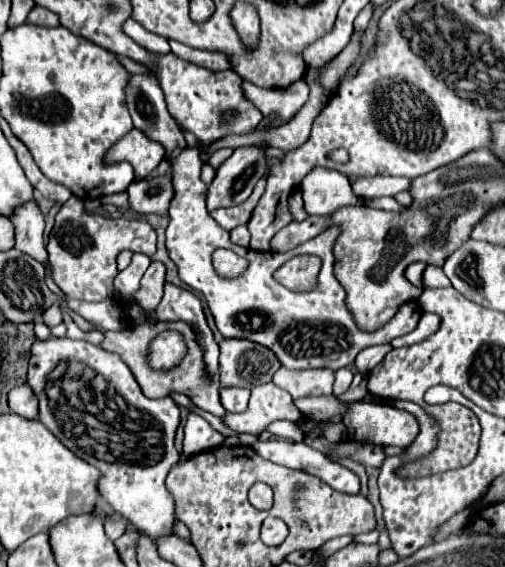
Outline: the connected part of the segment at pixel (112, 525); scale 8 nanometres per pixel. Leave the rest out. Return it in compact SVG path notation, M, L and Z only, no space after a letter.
M117 517L117 519L107 519L105 521L105 533L107 533L107 537L111 539L111 541L115 541L115 539L119 539L119 535L123 535L123 529L127 527L129 523L127 523L127 519L123 517Z

